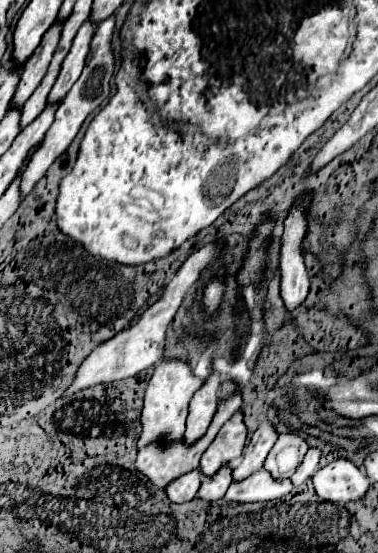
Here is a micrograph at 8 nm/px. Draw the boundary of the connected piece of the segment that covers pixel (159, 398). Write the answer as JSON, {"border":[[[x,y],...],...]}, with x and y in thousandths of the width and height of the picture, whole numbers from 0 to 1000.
{"border":[[[431,649],[410,671],[405,682],[389,696],[384,707],[384,736],[373,747],[373,765],[378,765],[378,783],[368,794],[368,808],[399,801],[399,797],[421,797],[421,794],[479,794],[489,783],[489,758],[500,747],[500,722],[511,718],[511,707],[521,707],[521,700],[532,700],[532,693],[542,693],[542,685],[511,678],[505,660],[484,649]]]}

